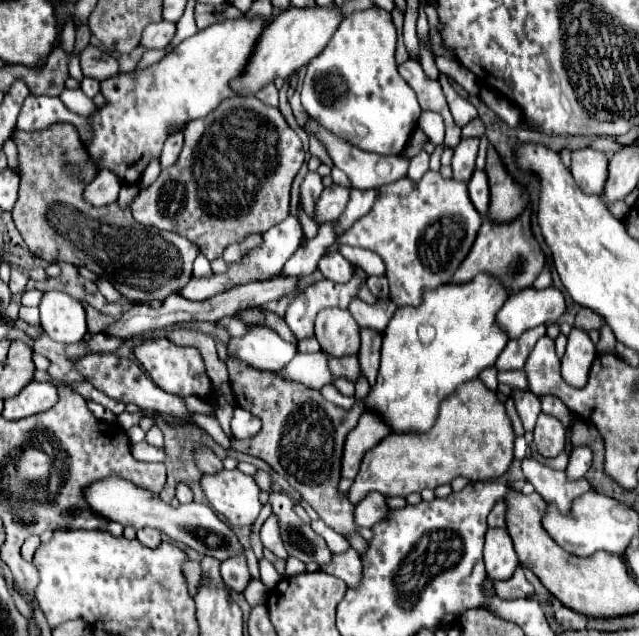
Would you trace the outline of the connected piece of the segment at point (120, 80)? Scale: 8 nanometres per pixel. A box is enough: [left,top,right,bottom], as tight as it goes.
[87,17,271,183]

